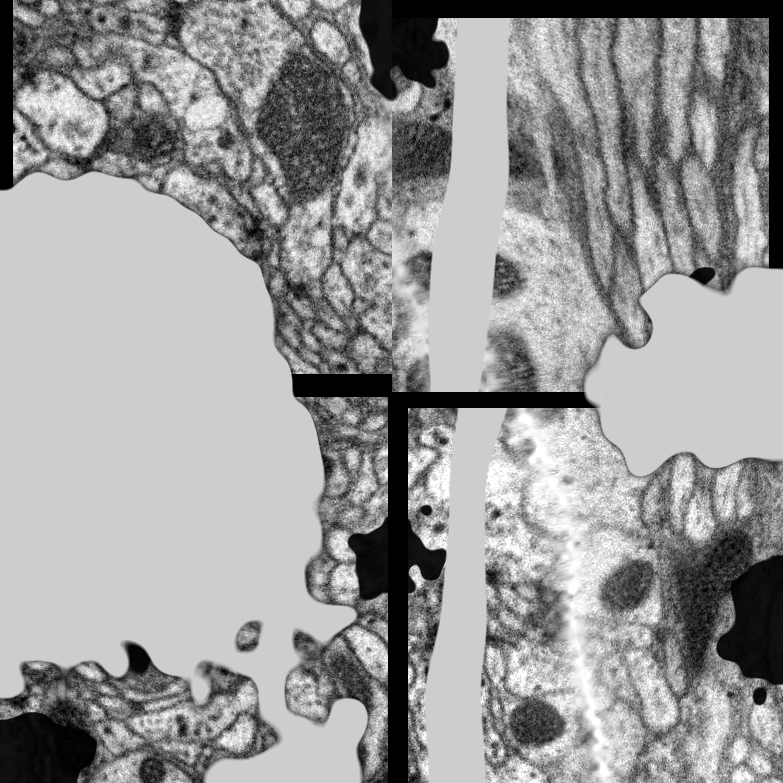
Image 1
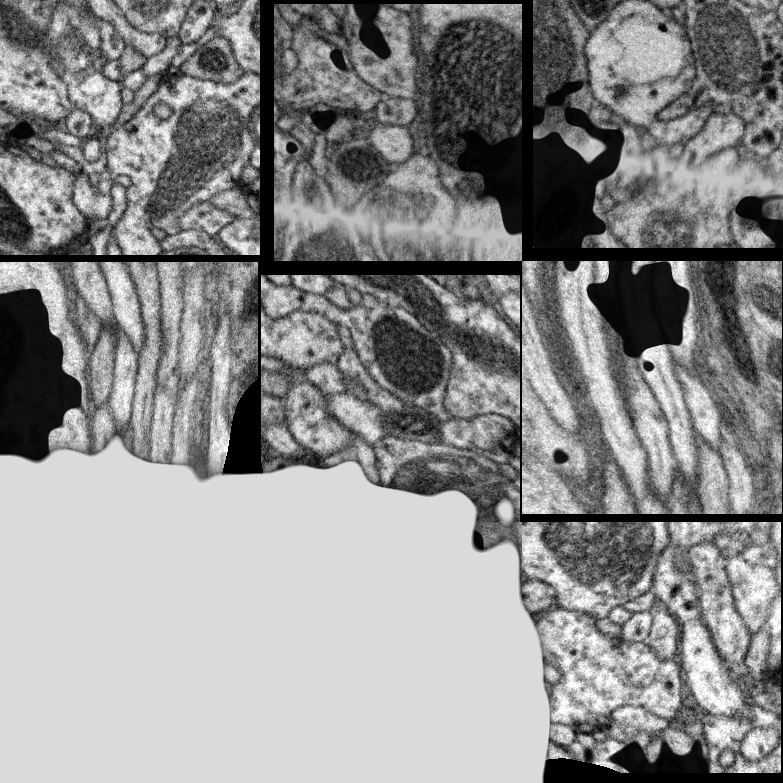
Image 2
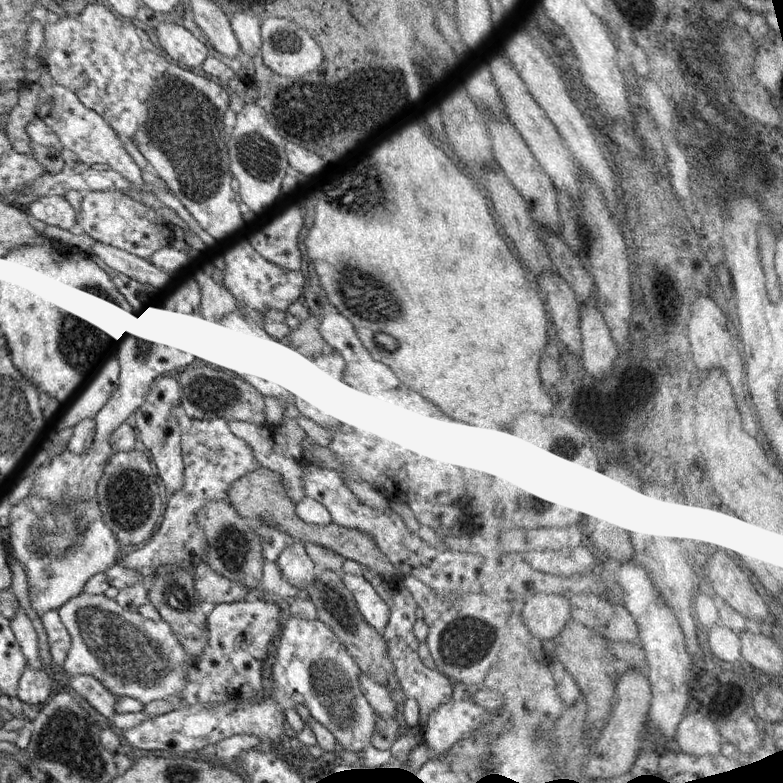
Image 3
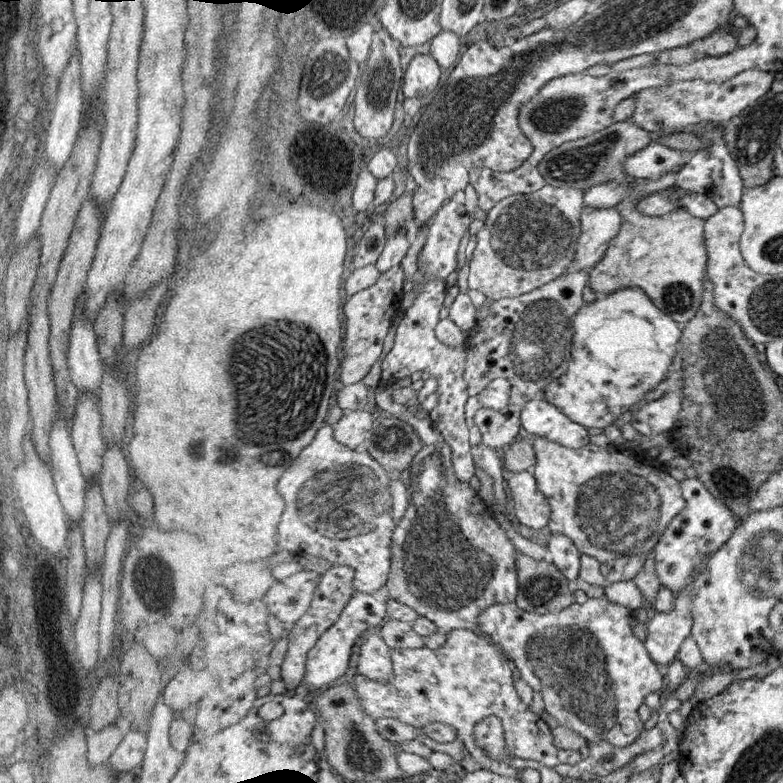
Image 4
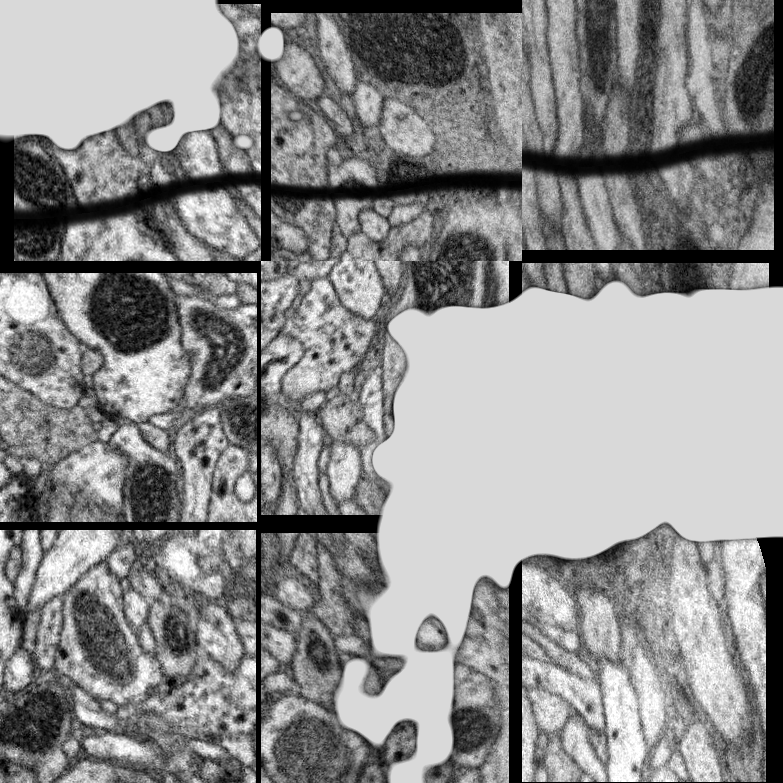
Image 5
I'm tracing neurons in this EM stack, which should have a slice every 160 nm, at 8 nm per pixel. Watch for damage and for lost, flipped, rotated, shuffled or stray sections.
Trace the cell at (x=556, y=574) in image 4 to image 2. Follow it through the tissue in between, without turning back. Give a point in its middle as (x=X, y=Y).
(x=215, y=61)

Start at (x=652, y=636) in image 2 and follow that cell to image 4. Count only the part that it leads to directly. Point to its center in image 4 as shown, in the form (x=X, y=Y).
(x=374, y=660)

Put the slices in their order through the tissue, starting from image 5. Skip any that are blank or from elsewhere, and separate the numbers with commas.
5, 3, 1, 4, 2

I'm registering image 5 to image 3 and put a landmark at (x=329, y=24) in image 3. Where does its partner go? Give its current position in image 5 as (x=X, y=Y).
(x=456, y=127)

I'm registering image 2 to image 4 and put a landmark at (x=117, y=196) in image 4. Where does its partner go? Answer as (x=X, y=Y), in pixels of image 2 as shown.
(x=639, y=436)

